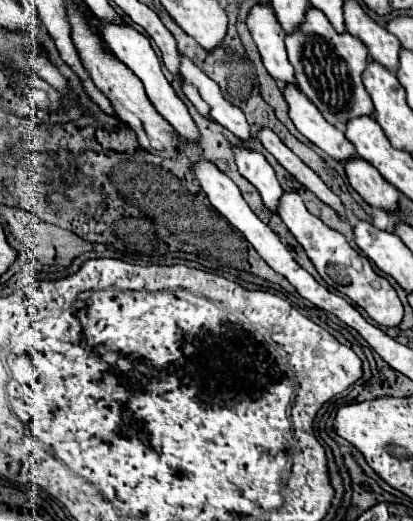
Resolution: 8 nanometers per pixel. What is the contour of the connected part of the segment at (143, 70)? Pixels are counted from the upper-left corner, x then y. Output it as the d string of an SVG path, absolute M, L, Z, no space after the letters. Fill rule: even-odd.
M102 23L102 33L104 33L106 43L110 45L112 53L116 53L118 59L142 81L142 85L144 85L144 89L146 89L146 95L150 97L150 103L154 105L154 109L176 129L176 133L178 133L180 137L184 137L186 143L198 145L198 143L200 143L200 131L198 131L196 123L192 121L192 117L190 117L186 105L176 97L174 89L172 89L170 83L166 81L162 69L160 69L160 59L158 59L158 55L154 53L154 49L150 47L150 41L148 41L142 33L138 33L134 27L130 27L130 25L104 25L104 23Z

